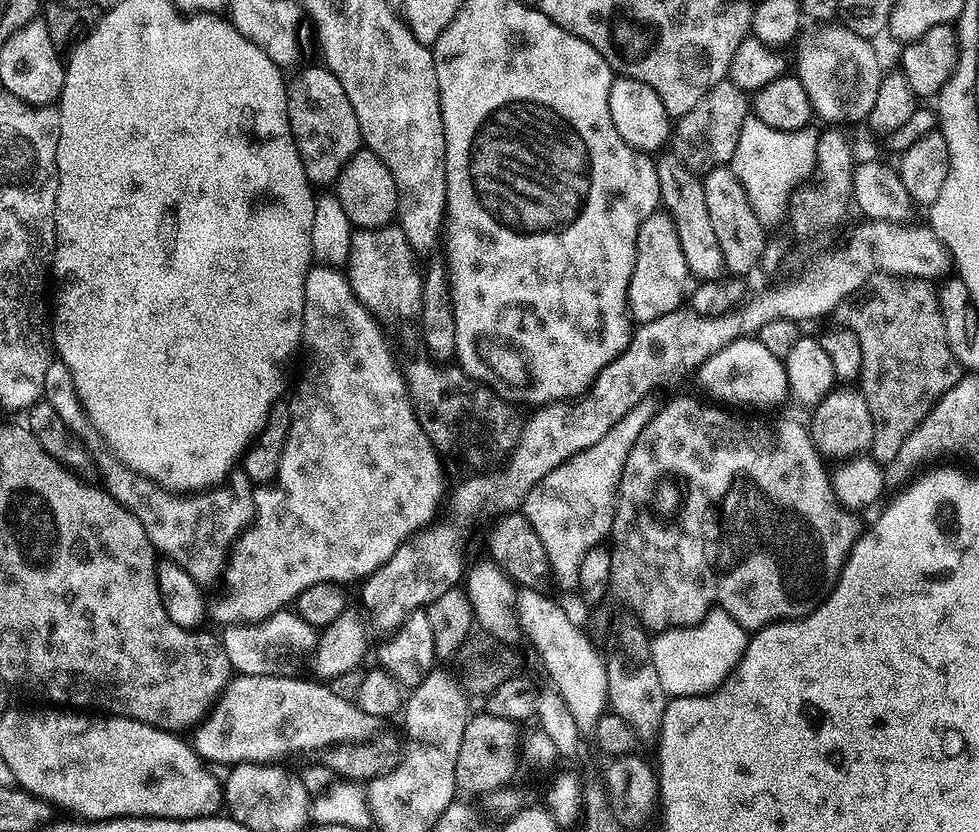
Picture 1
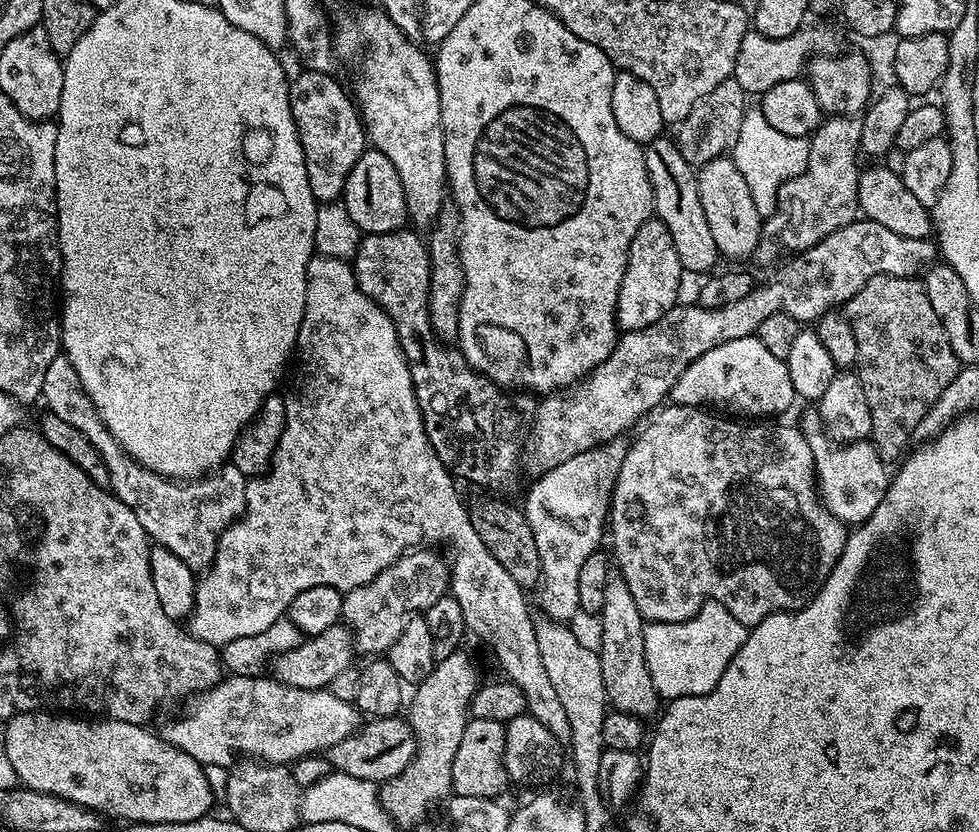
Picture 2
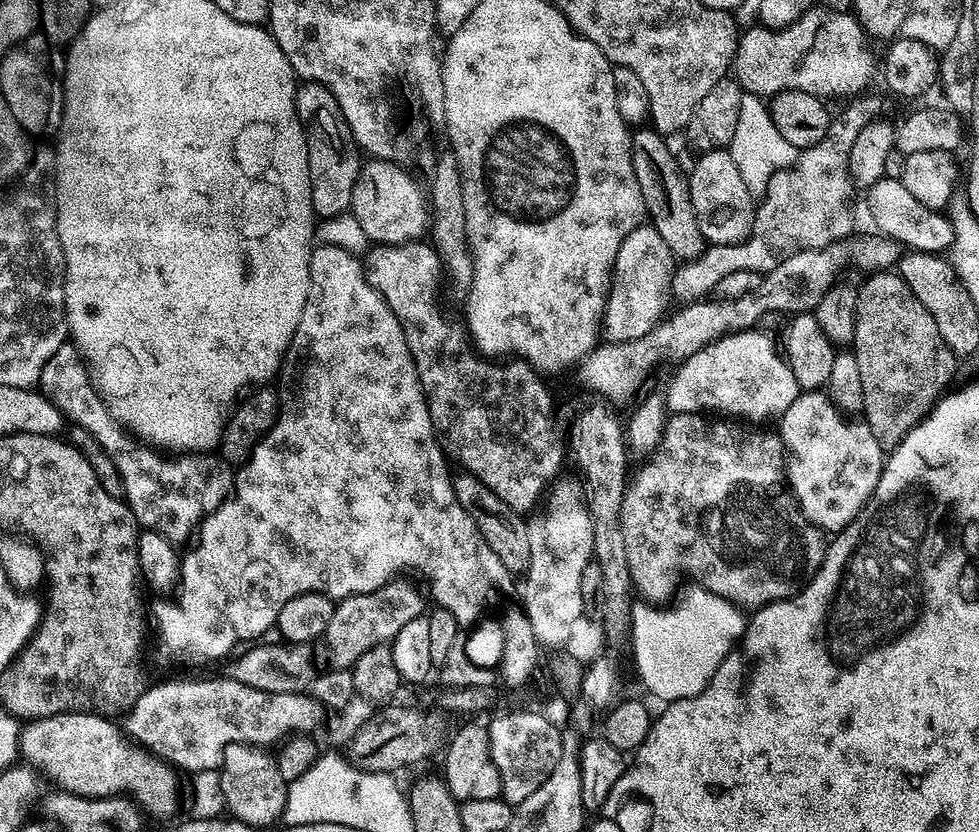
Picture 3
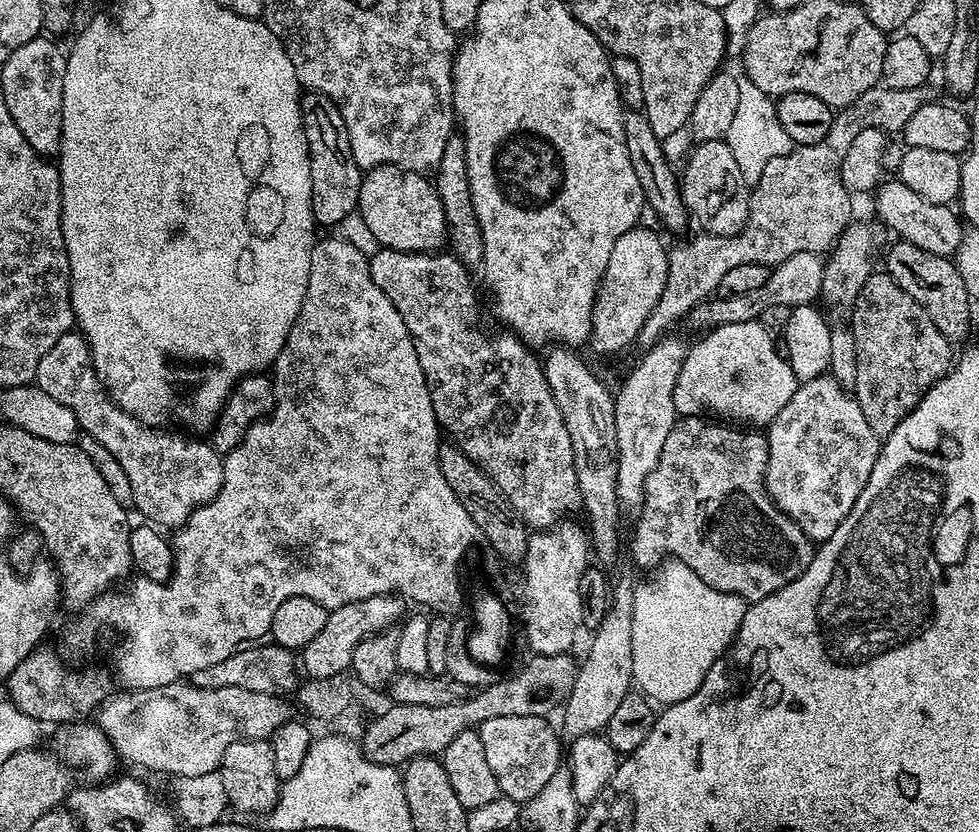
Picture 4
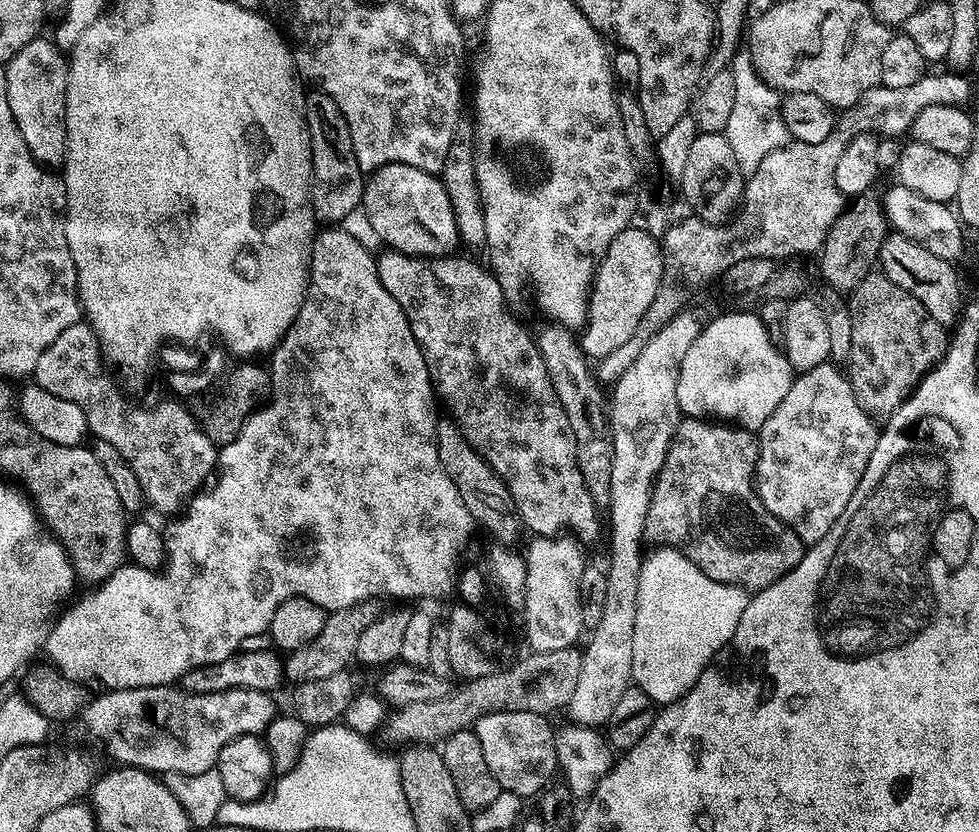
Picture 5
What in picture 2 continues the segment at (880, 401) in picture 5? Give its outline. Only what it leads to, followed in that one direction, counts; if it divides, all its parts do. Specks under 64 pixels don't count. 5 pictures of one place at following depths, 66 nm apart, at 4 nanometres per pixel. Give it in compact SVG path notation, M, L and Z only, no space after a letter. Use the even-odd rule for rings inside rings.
M870 278L848 301L846 315L858 342L856 364L870 408L870 443L885 462L899 461L900 451L913 439L918 422L926 418L942 390L954 382L962 365L919 279Z

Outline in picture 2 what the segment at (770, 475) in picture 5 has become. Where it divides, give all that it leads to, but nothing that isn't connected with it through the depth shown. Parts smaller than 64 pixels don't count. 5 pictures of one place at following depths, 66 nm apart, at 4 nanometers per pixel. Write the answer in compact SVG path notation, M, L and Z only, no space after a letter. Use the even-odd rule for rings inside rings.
M810 410L798 421L800 433L806 438L806 442L812 451L812 457L816 463L814 473L815 483L818 485L820 499L825 508L829 508L839 520L849 526L859 526L874 514L874 510L884 501L884 492L890 483L890 472L887 472L886 462L876 453L875 446L867 439L856 440L852 443L833 442L825 431L825 423L820 420L816 410Z

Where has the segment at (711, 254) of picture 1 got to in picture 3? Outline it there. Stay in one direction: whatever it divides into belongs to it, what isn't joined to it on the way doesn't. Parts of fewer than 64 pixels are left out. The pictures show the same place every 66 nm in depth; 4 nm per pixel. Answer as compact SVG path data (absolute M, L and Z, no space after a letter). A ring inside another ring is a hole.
M639 129L633 133L632 161L649 223L665 239L673 257L687 262L695 260L704 252L706 241L698 227L687 175L681 170L668 144L669 141L655 129Z

